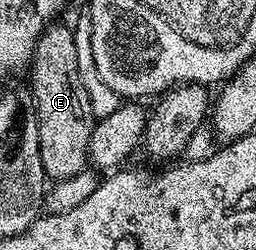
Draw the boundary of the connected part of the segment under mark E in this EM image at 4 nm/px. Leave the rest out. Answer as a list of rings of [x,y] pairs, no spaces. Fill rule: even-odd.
[[[49,23],[32,51],[30,91],[36,101],[38,150],[42,154],[44,175],[49,181],[69,179],[89,167],[88,147],[97,118],[90,110],[90,94],[82,86],[78,66],[78,36],[71,27]]]

